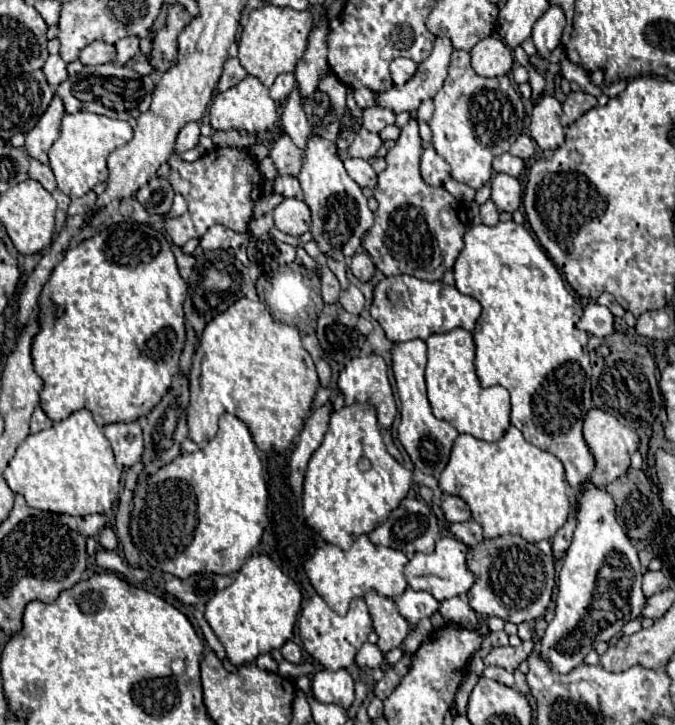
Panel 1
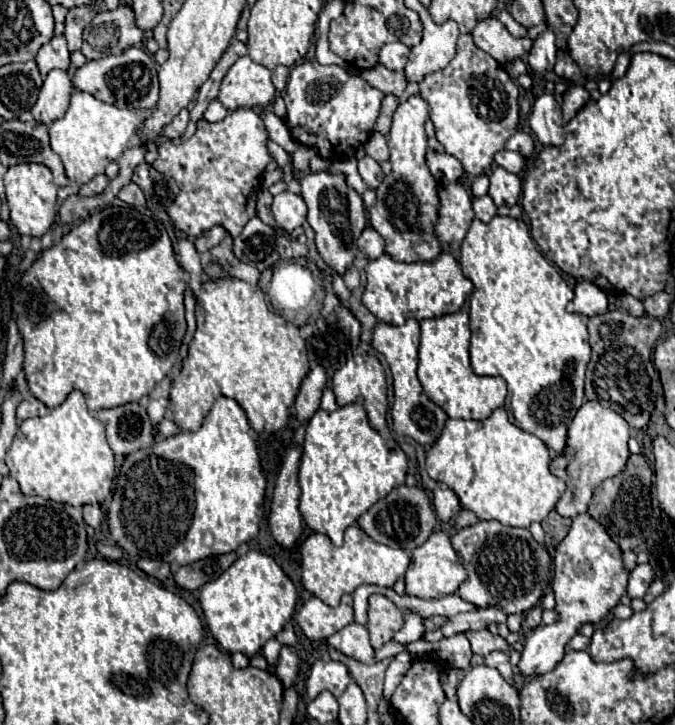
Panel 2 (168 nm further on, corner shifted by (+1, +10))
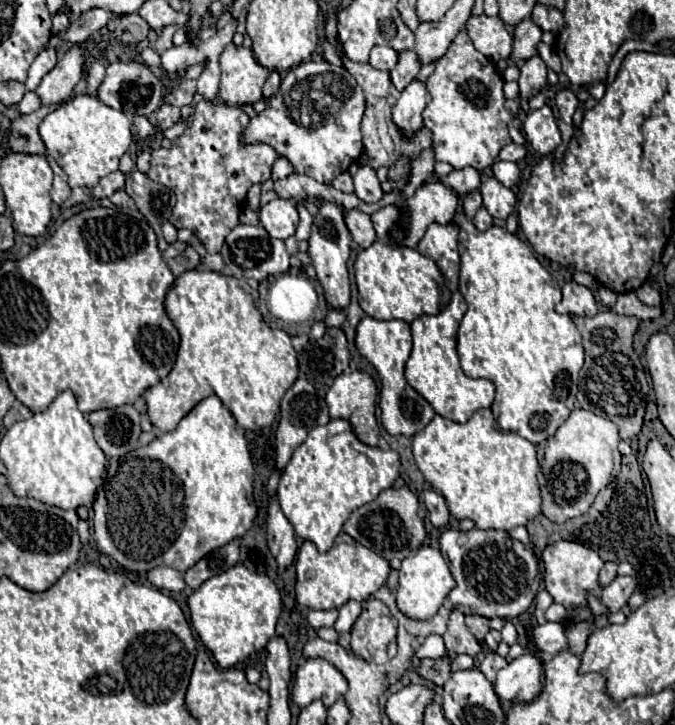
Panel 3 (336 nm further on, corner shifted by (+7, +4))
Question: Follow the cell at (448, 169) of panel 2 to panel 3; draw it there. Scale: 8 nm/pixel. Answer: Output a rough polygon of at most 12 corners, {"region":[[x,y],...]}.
{"region":[[472,166],[454,170],[446,180],[464,196],[480,186],[480,172]]}

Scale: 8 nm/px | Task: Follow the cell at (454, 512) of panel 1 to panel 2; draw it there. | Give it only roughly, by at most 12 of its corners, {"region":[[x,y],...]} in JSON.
{"region":[[440,484],[434,490],[434,508],[440,520],[460,512],[456,492]]}

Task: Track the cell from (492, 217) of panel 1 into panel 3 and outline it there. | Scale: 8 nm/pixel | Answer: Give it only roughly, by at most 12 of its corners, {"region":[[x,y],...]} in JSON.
{"region":[[480,208],[474,216],[474,226],[486,230],[492,226],[492,216],[486,208]]}

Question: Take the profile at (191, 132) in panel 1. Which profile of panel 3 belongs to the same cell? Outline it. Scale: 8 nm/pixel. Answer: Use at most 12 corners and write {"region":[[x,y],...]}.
{"region":[[162,104],[154,112],[156,126],[164,132],[180,120],[180,108]]}

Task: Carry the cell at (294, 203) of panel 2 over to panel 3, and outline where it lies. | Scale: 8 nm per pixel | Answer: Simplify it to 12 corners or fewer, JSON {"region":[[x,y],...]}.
{"region":[[276,198],[258,212],[272,238],[286,240],[298,226],[292,200]]}

